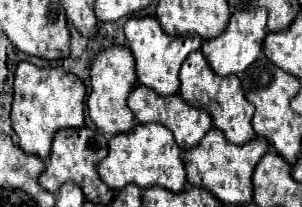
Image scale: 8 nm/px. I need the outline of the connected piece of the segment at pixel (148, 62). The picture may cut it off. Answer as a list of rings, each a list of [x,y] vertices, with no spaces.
[[[153,16],[129,18],[125,22],[125,38],[129,42],[129,50],[135,56],[137,80],[161,96],[169,96],[179,90],[179,68],[191,52],[201,48],[201,42],[203,42],[199,34],[183,34],[183,36],[165,34],[157,18]]]

